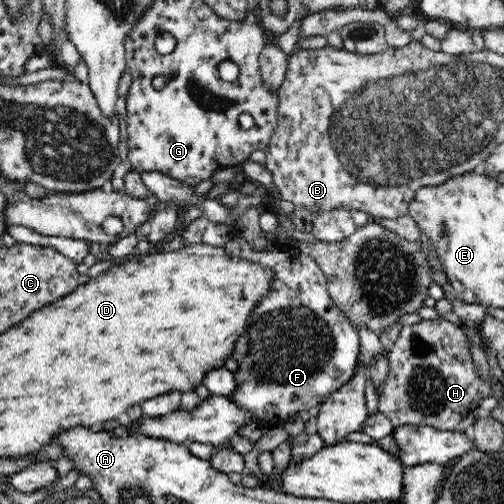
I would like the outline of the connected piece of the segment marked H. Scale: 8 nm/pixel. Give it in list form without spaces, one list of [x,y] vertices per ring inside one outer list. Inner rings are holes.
[[[444,319],[438,320],[423,320],[414,324],[413,326],[404,326],[398,334],[398,338],[392,344],[389,349],[389,373],[384,379],[381,389],[378,394],[378,406],[377,409],[384,413],[390,421],[392,421],[394,428],[401,428],[402,425],[424,425],[437,428],[438,430],[448,431],[464,431],[470,432],[472,425],[477,421],[478,408],[483,398],[490,397],[490,383],[488,381],[482,381],[478,375],[476,375],[476,369],[474,369],[474,361],[472,361],[472,355],[470,354],[470,338],[465,334],[465,330],[461,326],[456,326],[452,322],[448,322]]]

